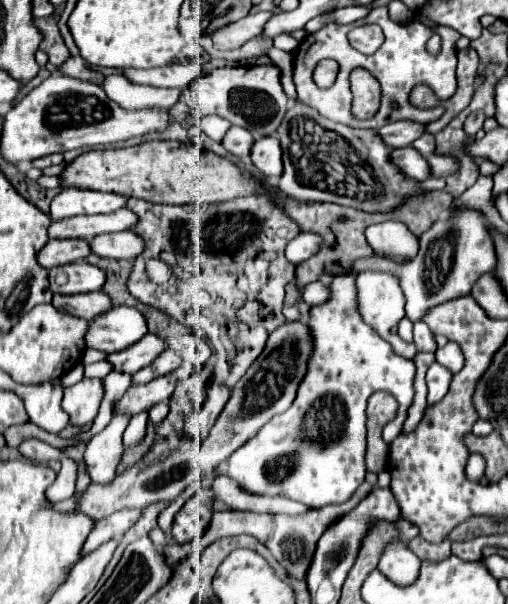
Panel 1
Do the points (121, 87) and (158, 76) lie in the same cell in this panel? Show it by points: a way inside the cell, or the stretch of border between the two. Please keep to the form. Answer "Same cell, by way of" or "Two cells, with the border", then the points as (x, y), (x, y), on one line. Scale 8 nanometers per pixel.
Two cells, with the border (124, 75), (128, 79), (131, 79), (133, 82), (136, 83), (148, 84), (151, 86), (158, 87), (180, 88), (182, 91)

